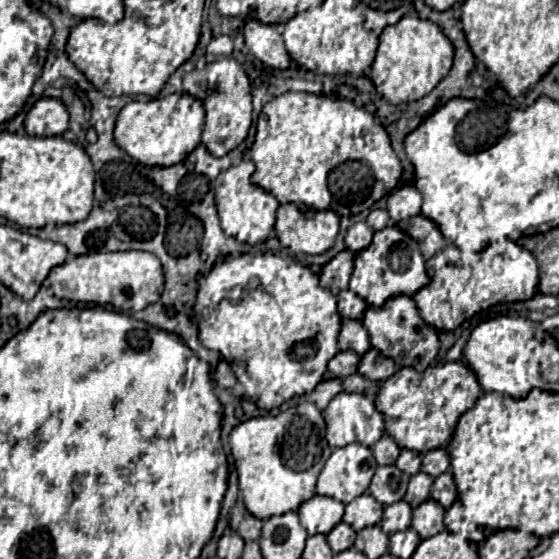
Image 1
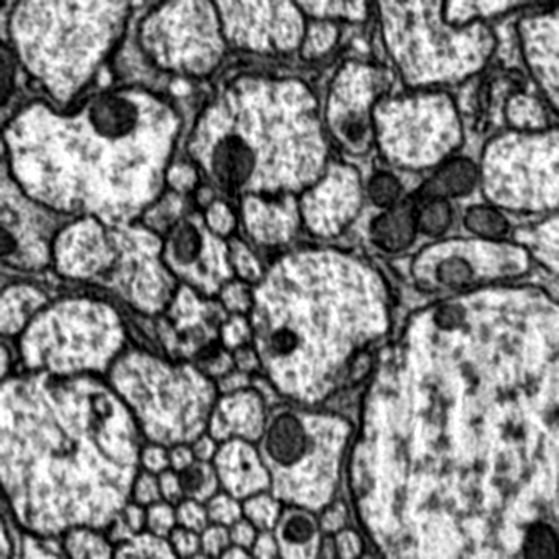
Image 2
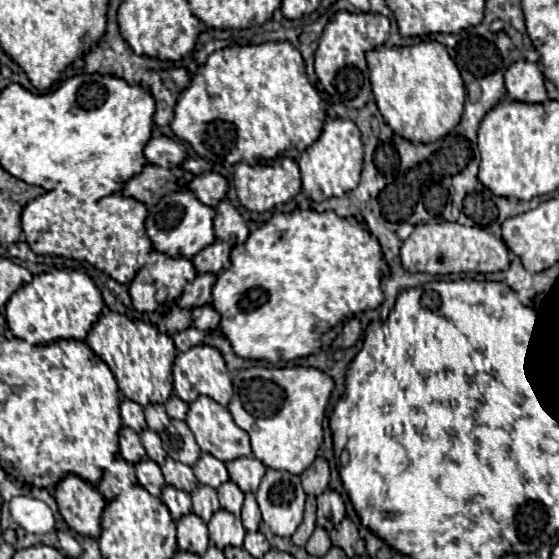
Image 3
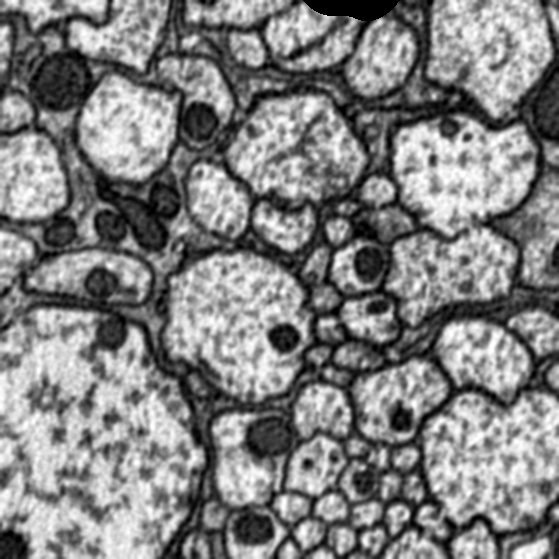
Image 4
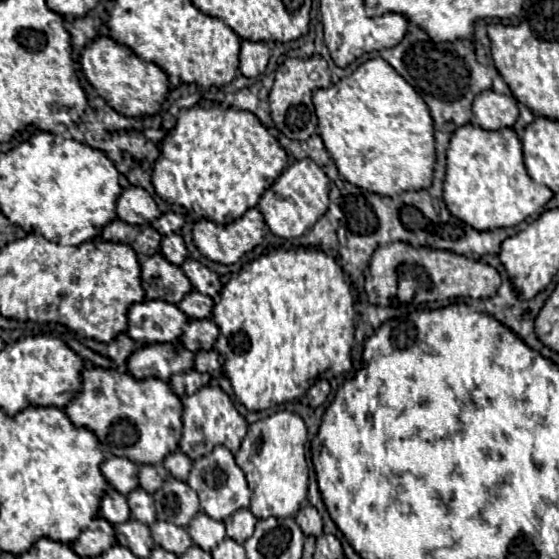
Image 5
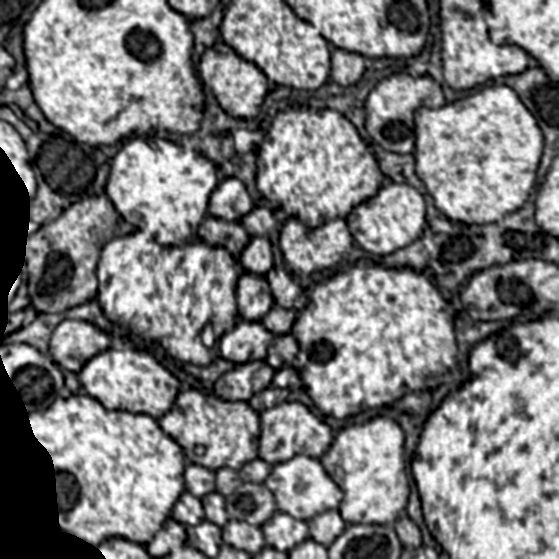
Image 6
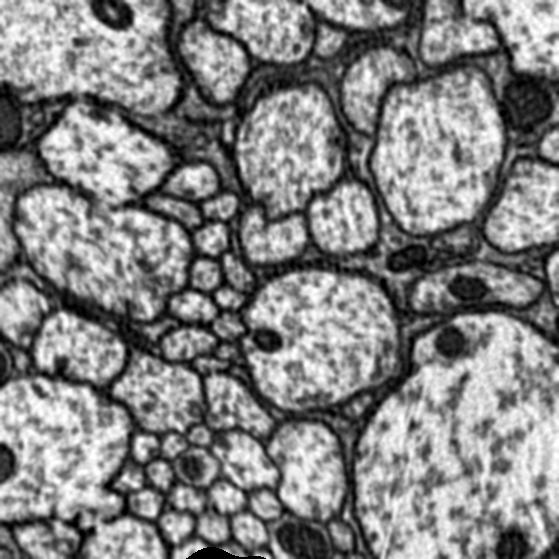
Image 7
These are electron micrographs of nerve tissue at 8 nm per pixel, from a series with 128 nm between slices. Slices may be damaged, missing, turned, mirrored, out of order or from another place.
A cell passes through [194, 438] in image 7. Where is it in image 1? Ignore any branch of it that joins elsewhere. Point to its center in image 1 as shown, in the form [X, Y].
[386, 451]

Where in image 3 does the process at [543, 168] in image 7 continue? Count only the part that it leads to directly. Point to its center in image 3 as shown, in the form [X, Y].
[520, 150]

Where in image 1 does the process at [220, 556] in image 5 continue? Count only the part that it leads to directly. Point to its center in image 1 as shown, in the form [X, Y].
[340, 537]

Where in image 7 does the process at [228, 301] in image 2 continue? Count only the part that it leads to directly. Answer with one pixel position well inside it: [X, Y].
[226, 298]

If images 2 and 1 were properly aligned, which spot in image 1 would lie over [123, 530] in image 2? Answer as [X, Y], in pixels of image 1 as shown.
[466, 535]

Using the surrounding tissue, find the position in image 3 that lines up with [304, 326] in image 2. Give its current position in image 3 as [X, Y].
[287, 281]

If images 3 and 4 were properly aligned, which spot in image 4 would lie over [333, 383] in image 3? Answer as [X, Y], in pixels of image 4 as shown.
[207, 423]

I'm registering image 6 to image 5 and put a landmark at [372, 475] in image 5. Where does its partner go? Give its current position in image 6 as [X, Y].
[469, 481]

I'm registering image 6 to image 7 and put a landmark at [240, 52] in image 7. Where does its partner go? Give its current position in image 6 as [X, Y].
[259, 79]

